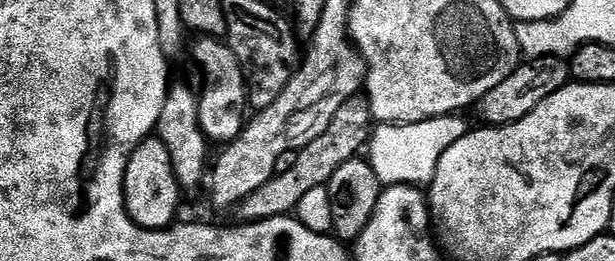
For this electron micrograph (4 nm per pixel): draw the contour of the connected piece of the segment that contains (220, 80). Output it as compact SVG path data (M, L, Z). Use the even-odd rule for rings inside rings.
M198 37L193 40L194 59L202 70L202 79L206 82L200 91L200 125L211 144L225 145L233 141L248 122L248 84L242 63L230 48L229 42L222 39Z

